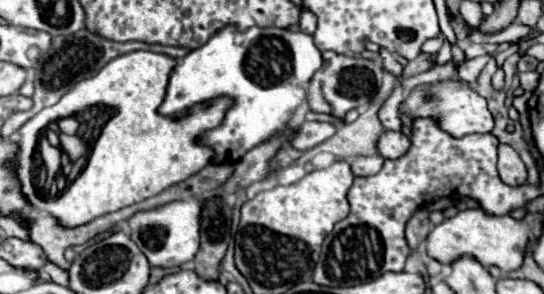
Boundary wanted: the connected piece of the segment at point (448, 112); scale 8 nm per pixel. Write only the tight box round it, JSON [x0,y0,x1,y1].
[401,79,495,137]

